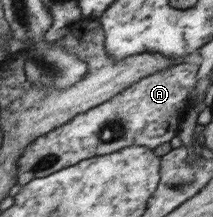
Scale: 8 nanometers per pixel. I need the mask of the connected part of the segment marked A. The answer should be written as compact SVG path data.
M178 63L170 68L162 69L161 72L149 74L145 78L139 78L119 94L109 98L90 110L76 114L70 121L65 122L50 133L40 135L36 141L24 148L18 160L18 177L16 184L26 185L28 181L35 178L42 178L56 172L57 170L75 165L78 161L87 158L110 154L129 146L145 146L149 149L156 148L162 142L168 142L172 136L164 134L172 128L176 130L176 124L186 108L186 94L196 82L196 64Z

